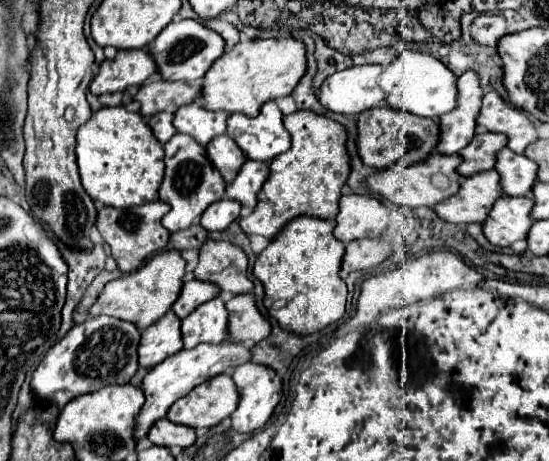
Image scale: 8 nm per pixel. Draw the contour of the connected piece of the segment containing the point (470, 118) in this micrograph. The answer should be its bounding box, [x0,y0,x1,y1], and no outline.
[436,71,482,155]

